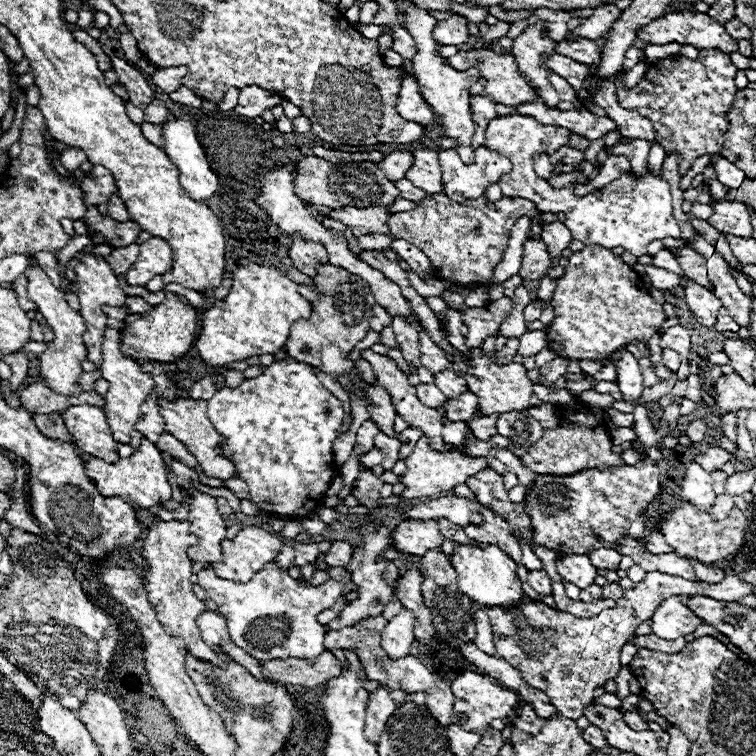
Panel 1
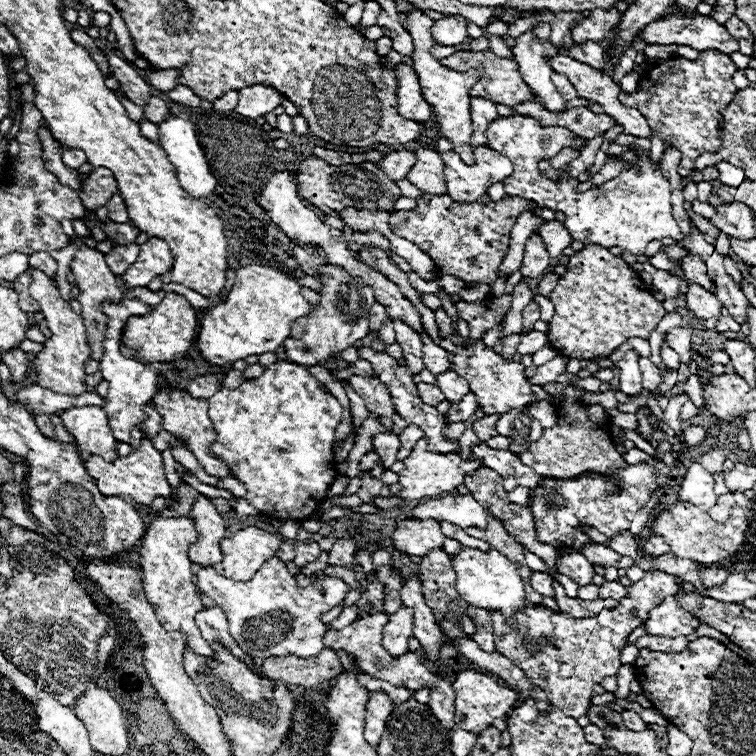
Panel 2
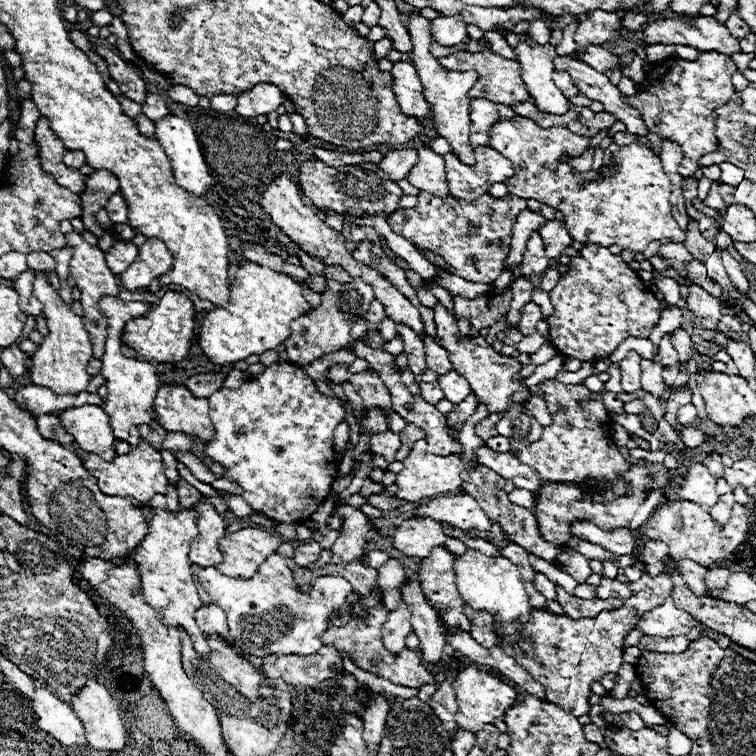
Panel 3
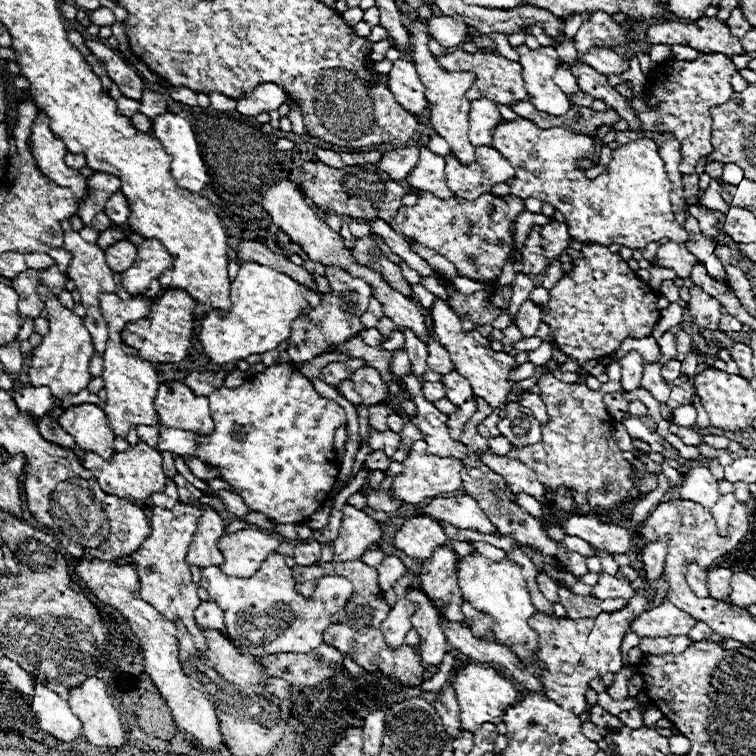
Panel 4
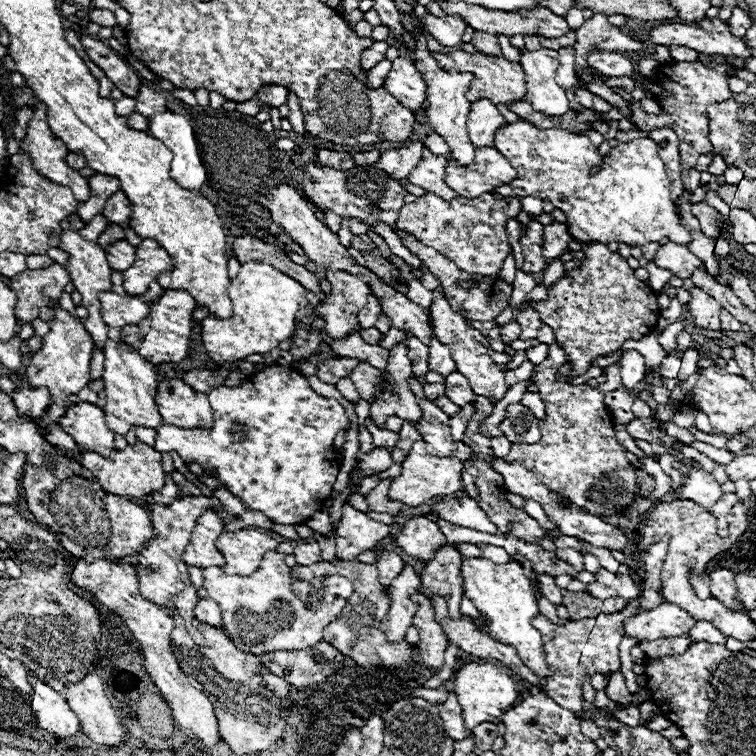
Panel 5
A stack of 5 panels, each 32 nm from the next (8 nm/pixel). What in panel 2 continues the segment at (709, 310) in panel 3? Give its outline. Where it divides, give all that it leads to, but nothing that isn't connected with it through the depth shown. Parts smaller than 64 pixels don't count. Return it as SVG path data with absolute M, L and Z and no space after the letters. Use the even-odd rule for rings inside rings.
M690 282L688 292L686 292L686 304L688 304L688 310L694 312L698 324L702 324L704 328L710 328L710 330L716 328L722 302L714 294L710 294L702 286Z

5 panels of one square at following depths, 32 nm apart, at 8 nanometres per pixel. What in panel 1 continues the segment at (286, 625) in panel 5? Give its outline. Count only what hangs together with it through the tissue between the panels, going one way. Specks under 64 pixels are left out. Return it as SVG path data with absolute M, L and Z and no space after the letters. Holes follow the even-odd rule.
M268 562L250 582L232 582L216 576L212 568L198 572L198 584L224 612L228 634L234 644L260 662L272 658L312 658L324 652L326 628L316 620L322 610L328 610L340 596L344 596L344 584L338 580L326 580L320 586L300 586L290 574L276 564Z

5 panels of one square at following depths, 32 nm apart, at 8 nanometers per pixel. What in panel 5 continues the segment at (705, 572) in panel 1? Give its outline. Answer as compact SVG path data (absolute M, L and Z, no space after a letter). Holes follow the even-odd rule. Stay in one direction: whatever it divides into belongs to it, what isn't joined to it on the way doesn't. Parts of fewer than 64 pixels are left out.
M714 570L714 572L710 572L710 576L712 576L714 598L724 602L730 610L744 610L744 606L736 598L736 592L738 592L736 582L734 582L736 574L730 570Z

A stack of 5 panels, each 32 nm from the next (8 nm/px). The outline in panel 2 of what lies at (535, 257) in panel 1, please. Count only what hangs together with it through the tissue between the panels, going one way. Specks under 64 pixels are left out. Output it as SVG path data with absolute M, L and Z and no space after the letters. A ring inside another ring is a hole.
M532 234L530 240L526 242L520 272L524 278L540 278L548 270L550 270L550 258L546 252L546 246L538 234Z

